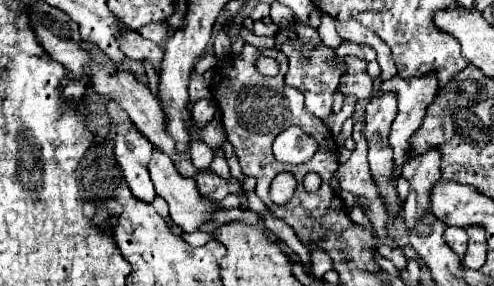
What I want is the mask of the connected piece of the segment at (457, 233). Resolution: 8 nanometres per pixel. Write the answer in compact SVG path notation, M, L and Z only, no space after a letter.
M446 227L446 231L444 231L444 239L446 239L446 245L452 247L460 257L464 255L464 249L466 249L466 231L464 231L464 229Z

